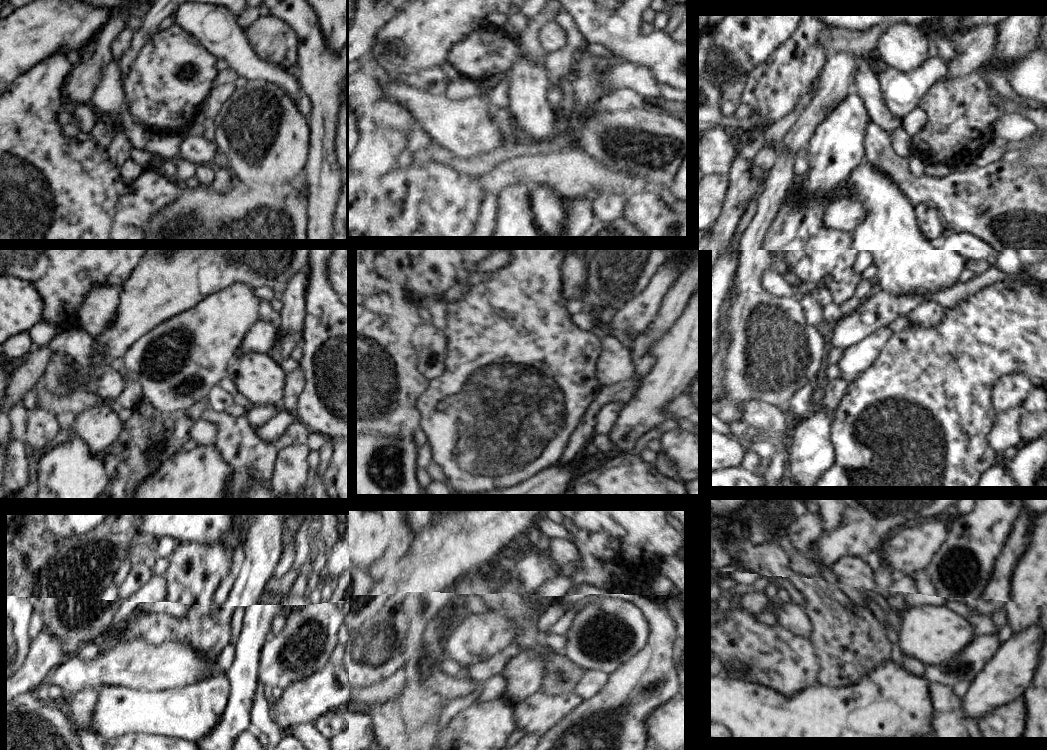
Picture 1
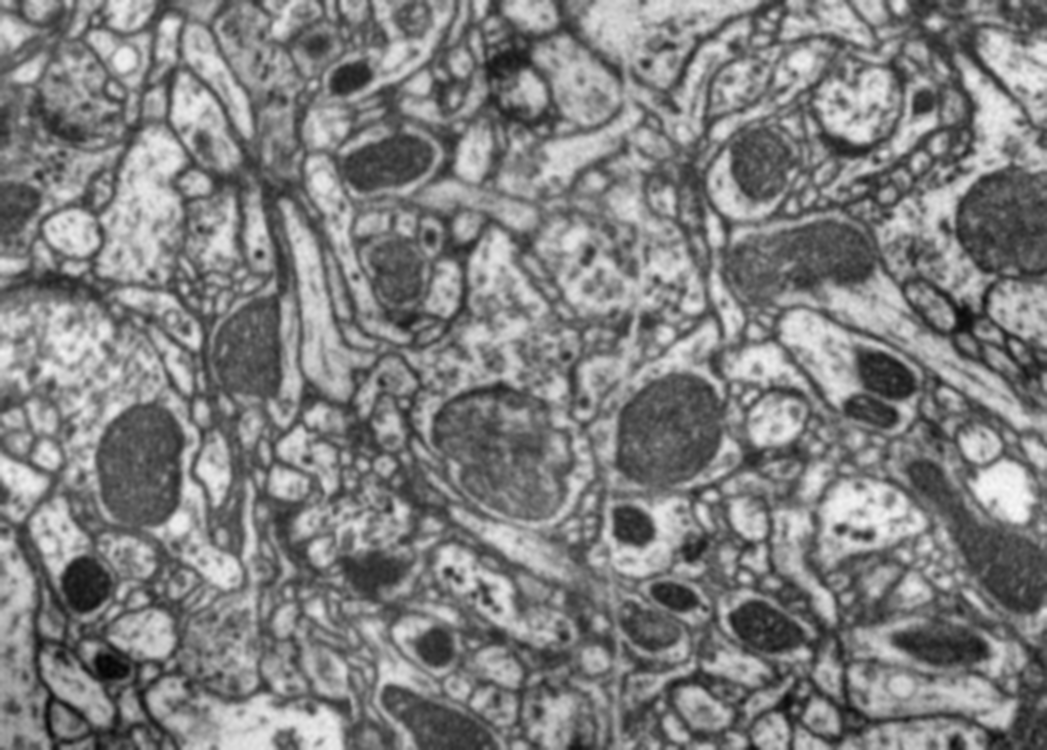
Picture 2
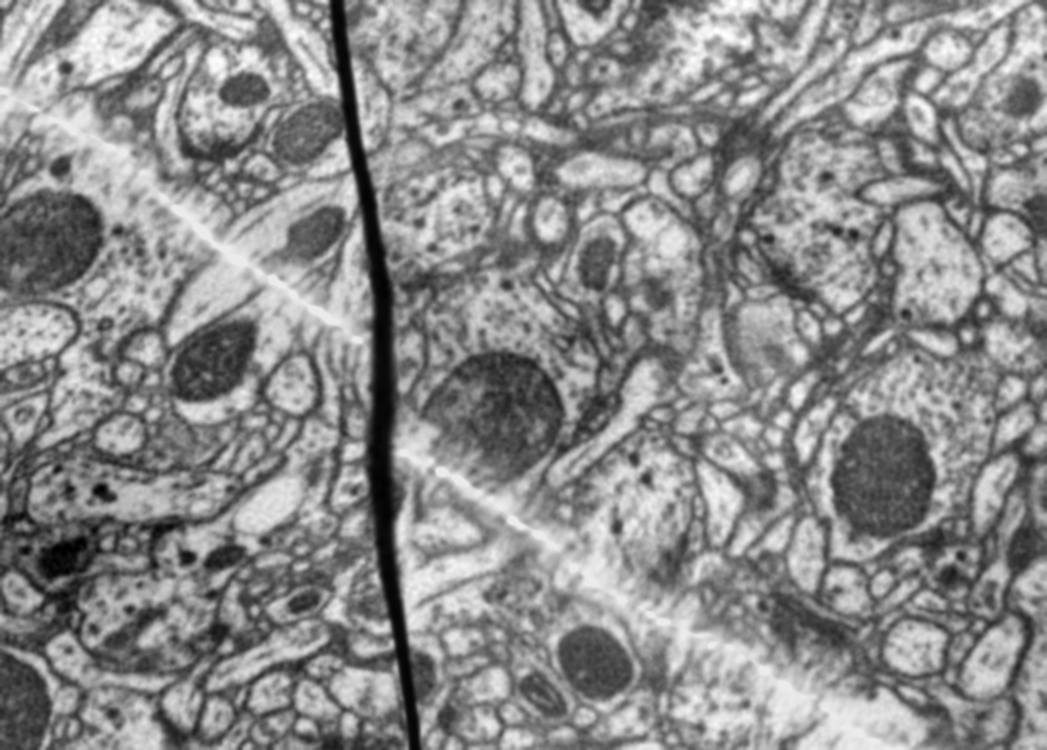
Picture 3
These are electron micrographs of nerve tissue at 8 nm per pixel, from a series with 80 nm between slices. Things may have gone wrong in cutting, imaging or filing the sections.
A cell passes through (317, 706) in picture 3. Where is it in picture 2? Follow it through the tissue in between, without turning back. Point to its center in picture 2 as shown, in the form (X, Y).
(772, 698)

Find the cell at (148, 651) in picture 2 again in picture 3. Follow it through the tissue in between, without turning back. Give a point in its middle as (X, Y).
(920, 648)

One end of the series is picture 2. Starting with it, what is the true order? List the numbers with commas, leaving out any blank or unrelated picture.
2, 1, 3

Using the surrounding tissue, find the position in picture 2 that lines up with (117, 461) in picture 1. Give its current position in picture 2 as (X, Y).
(962, 479)

